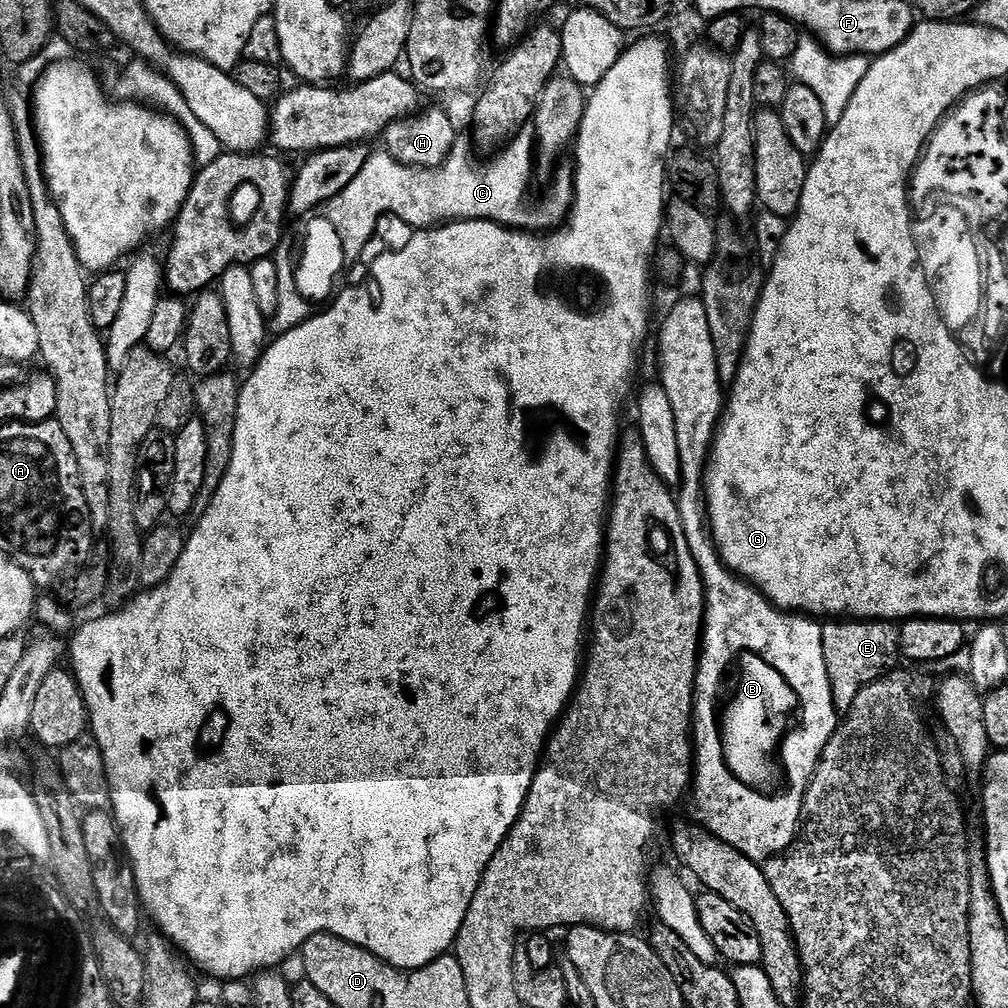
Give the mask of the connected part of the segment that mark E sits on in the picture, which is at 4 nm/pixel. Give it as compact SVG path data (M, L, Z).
M832 618L822 627L822 654L836 711L846 714L854 706L854 698L858 698L866 686L897 667L896 660L901 659L900 629L895 623L882 620Z

